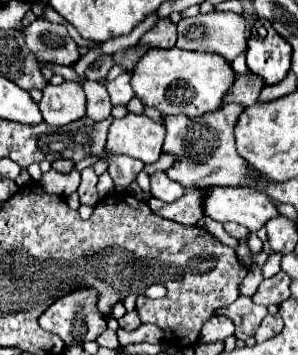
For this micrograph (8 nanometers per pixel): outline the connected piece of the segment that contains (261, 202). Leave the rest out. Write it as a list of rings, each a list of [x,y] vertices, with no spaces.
[[[211,187],[205,199],[205,215],[219,223],[239,223],[257,233],[279,211],[267,195],[253,187]]]

